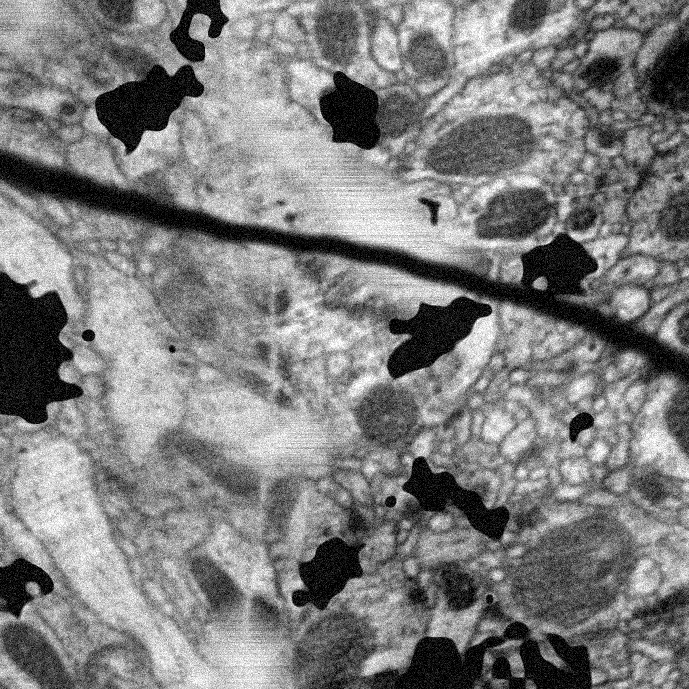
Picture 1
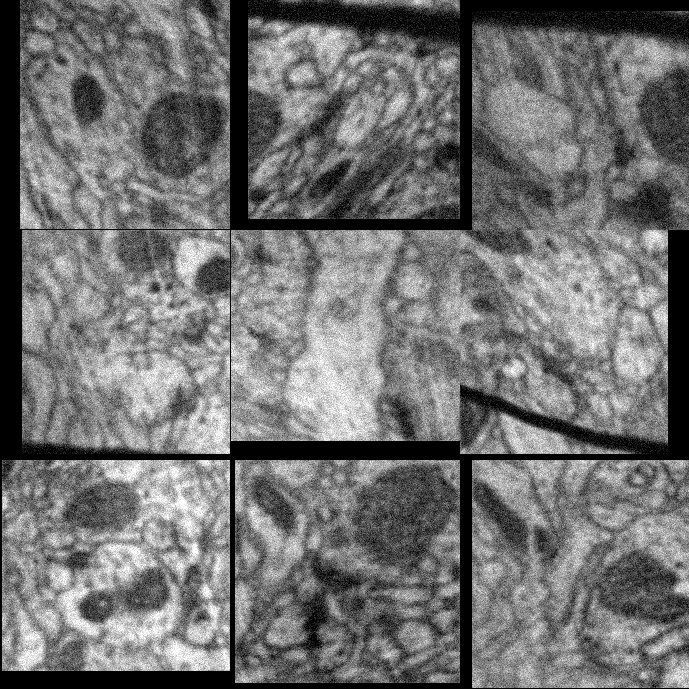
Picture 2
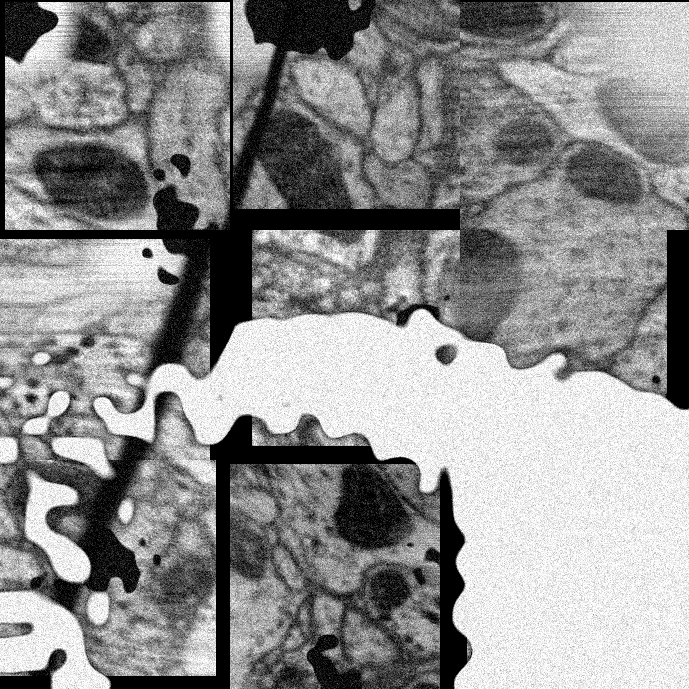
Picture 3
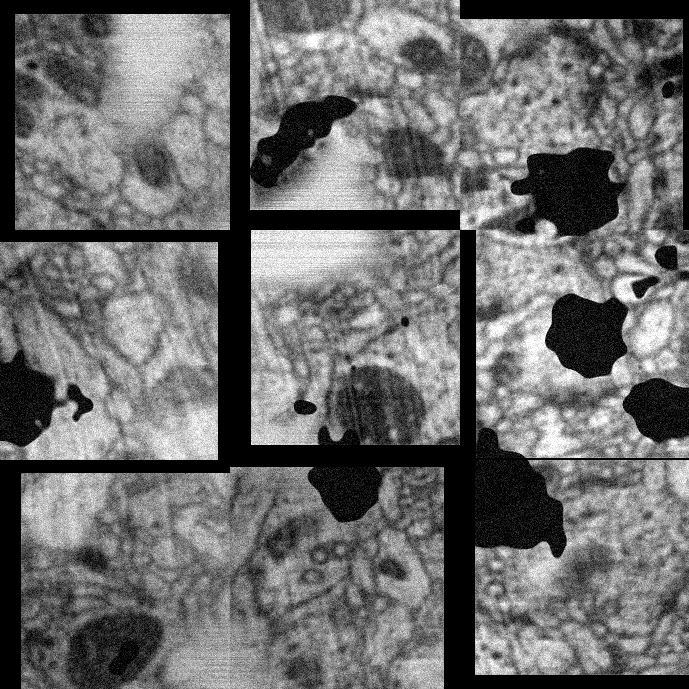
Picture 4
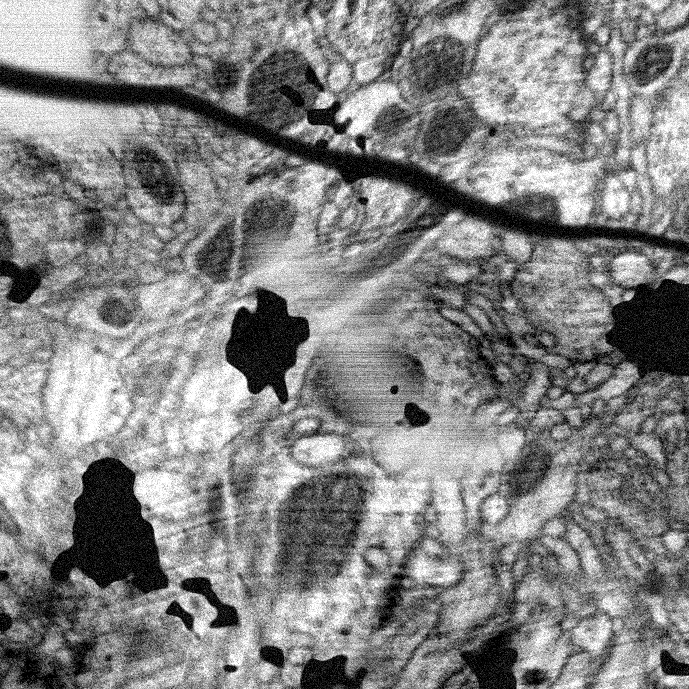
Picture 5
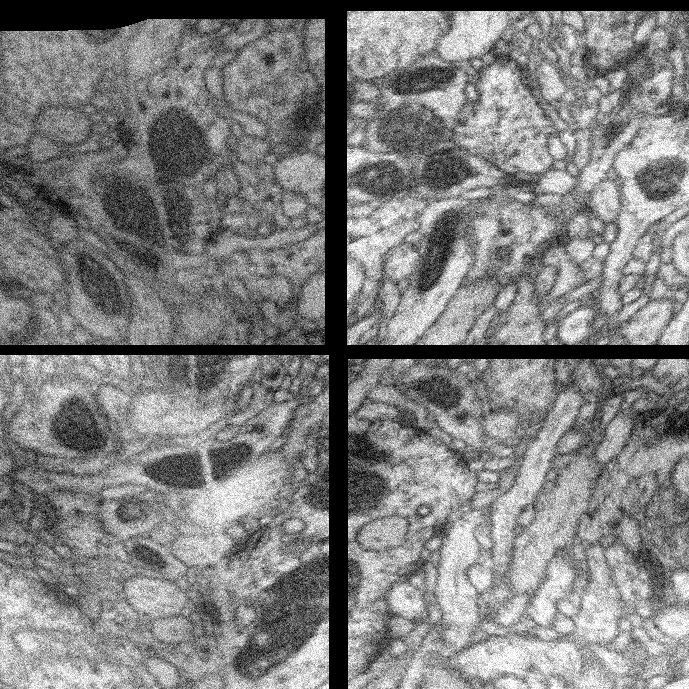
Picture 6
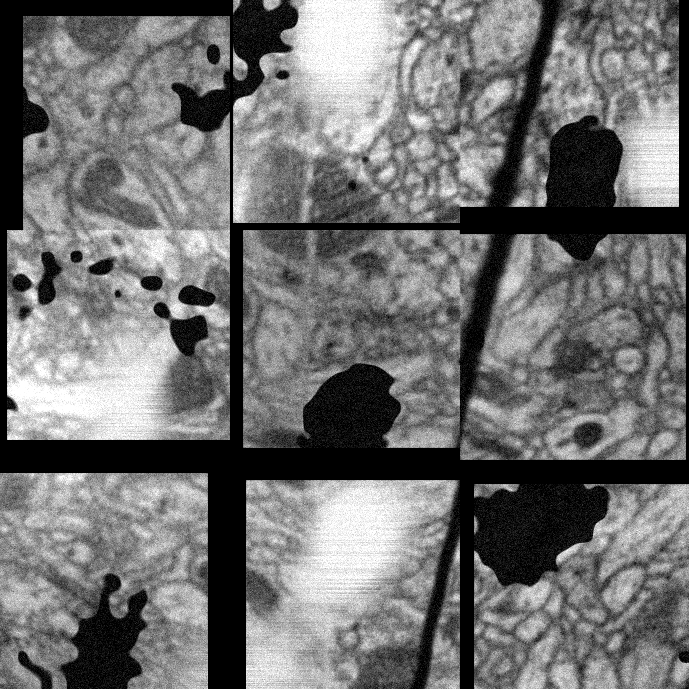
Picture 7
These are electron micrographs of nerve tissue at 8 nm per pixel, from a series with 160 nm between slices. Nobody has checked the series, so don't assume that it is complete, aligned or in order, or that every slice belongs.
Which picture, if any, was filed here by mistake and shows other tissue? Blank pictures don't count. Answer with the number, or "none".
3

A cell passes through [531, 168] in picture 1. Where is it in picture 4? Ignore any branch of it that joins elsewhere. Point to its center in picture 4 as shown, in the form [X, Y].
[543, 109]

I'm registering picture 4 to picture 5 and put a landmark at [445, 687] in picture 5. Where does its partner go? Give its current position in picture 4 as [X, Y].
[383, 671]

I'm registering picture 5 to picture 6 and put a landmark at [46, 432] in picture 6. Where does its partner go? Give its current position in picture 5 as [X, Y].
[88, 310]

